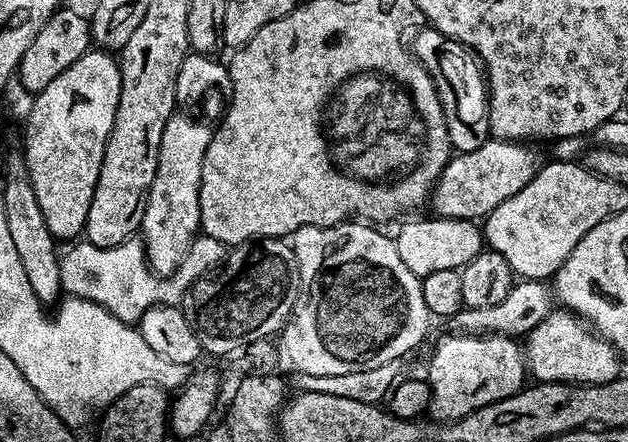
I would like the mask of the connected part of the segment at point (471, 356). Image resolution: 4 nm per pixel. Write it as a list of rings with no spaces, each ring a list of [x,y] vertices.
[[[452,332],[449,338],[444,338],[436,346],[432,359],[428,362],[426,382],[430,387],[430,401],[426,410],[430,415],[448,422],[451,418],[463,420],[467,414],[483,406],[494,404],[503,398],[516,394],[525,385],[526,363],[521,343],[515,337],[506,334],[462,334]]]

